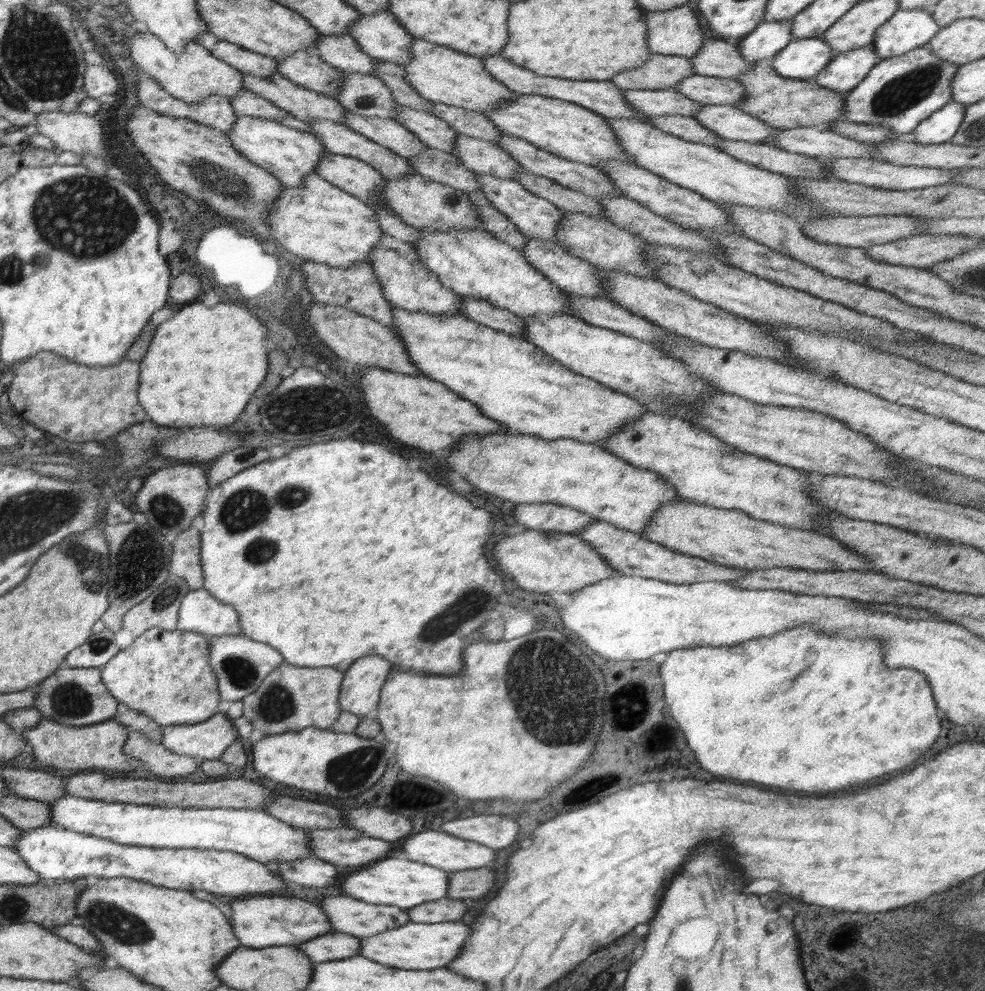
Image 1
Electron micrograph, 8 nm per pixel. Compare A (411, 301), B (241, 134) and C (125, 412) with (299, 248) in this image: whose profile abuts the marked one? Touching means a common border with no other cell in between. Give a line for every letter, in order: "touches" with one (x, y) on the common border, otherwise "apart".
A: touches (375, 247)
B: touches (302, 181)
C: apart

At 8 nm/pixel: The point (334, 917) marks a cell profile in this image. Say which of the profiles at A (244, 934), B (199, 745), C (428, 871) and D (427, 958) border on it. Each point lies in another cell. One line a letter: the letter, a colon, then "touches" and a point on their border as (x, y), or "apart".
A: touches (326, 916)
B: apart
C: touches (375, 903)
D: touches (384, 930)

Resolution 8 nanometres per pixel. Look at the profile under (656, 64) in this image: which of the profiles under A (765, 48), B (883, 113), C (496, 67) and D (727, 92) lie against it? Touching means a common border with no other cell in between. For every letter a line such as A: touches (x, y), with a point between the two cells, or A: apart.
A: apart
B: apart
C: touches (615, 84)
D: touches (681, 79)

